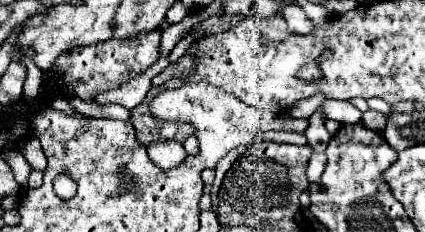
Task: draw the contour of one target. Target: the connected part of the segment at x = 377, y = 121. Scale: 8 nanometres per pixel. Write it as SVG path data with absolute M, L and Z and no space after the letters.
M367 111L367 113L363 113L361 123L363 123L365 127L369 127L369 129L383 131L387 119L389 119L389 115L383 115L383 113L377 113L377 111Z

